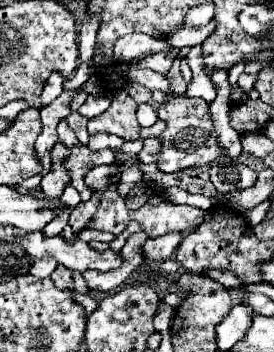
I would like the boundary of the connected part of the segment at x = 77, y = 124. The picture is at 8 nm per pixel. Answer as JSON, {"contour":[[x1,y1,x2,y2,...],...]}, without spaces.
{"contour":[[71,112,67,118,63,118,63,122,75,132,75,136,79,138,81,144,89,142,89,134,87,134,87,118,81,116,79,112]]}

